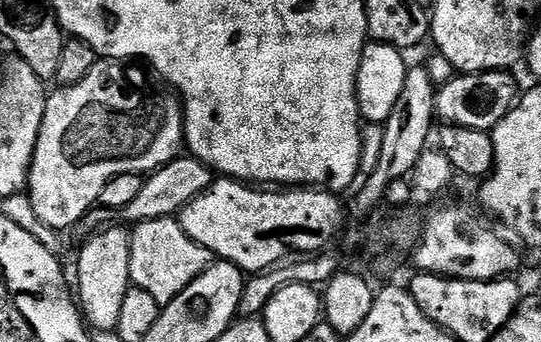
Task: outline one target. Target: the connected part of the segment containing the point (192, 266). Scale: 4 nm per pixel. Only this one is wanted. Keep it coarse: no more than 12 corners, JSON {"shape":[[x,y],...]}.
{"shape":[[177,219],[130,232],[130,282],[166,305],[216,257]]}

